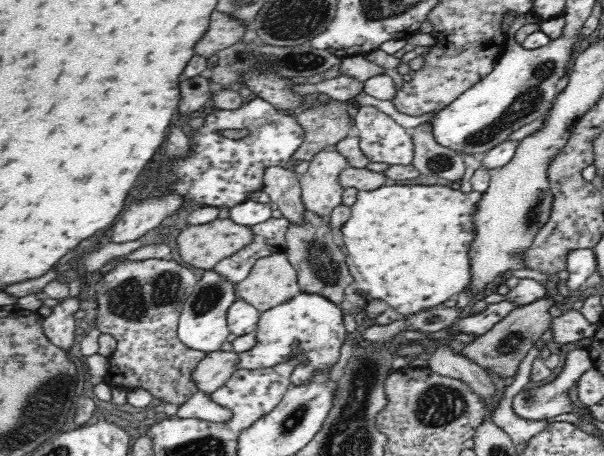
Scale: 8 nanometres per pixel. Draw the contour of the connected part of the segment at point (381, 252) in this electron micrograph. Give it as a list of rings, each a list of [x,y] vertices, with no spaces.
[[[392,182],[380,186],[378,189],[373,189],[372,191],[358,191],[356,201],[351,205],[350,217],[348,217],[348,221],[346,221],[341,228],[344,245],[348,250],[347,258],[345,258],[346,263],[348,264],[350,274],[352,274],[352,278],[354,278],[354,281],[352,281],[347,288],[345,295],[348,295],[351,291],[356,289],[362,289],[362,291],[367,294],[367,297],[386,301],[391,308],[406,318],[410,315],[440,306],[444,304],[445,301],[448,301],[452,295],[462,293],[464,288],[467,287],[471,281],[471,265],[468,250],[473,240],[472,206],[474,206],[482,196],[483,194],[480,192],[470,191],[469,193],[464,193],[461,190],[454,190],[450,186],[444,185],[400,185]]]

